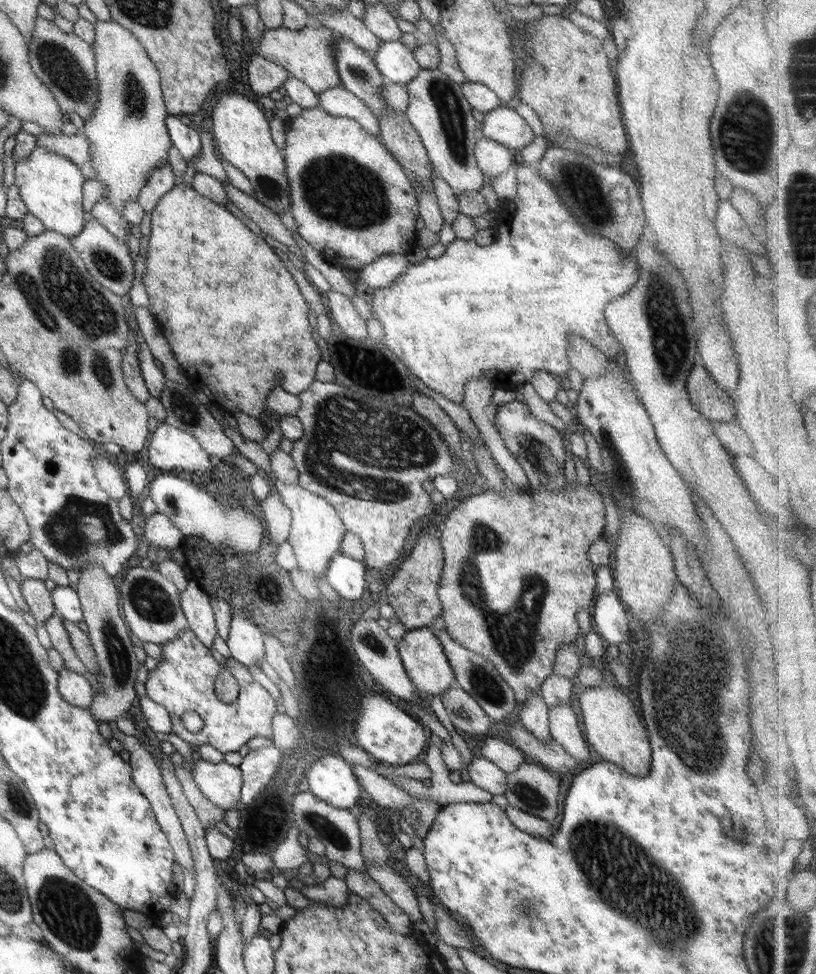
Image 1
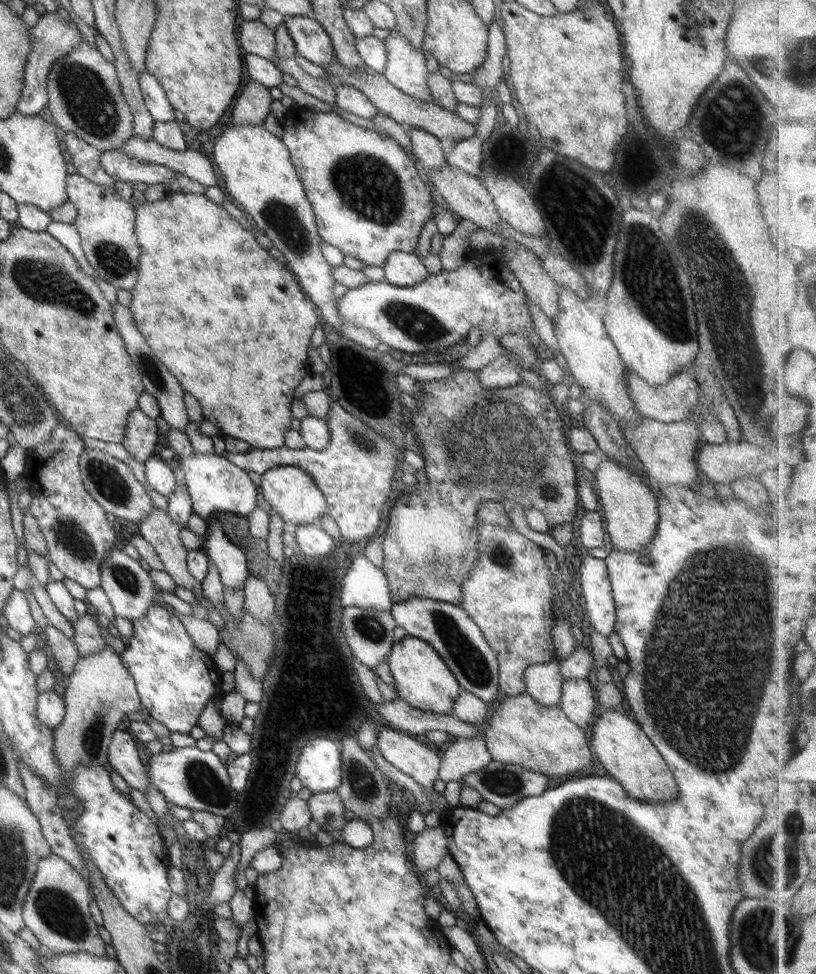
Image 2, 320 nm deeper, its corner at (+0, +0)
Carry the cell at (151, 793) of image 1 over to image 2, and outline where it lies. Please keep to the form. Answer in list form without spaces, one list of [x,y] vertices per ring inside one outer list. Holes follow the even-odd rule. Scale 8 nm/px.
[[[113,730],[107,747],[106,761],[130,788],[143,793],[150,786],[145,777],[145,767],[141,764],[135,738],[127,730]]]

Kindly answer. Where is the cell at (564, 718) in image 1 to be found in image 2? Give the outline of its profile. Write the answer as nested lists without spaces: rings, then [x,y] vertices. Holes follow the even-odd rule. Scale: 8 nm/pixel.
[[[564,679],[561,692],[557,705],[573,724],[586,728],[596,710],[596,699],[593,698],[594,690],[591,685],[586,679]]]

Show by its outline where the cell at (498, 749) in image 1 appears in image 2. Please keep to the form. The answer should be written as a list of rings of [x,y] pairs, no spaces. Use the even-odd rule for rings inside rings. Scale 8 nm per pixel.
[[[482,737],[457,738],[439,758],[438,780],[459,782],[463,777],[482,770],[491,761]]]

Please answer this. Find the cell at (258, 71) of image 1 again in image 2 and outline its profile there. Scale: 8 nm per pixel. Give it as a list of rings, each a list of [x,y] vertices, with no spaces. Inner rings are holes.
[[[249,81],[231,110],[232,125],[257,124],[262,126],[270,114],[271,101],[269,90],[265,86]]]

